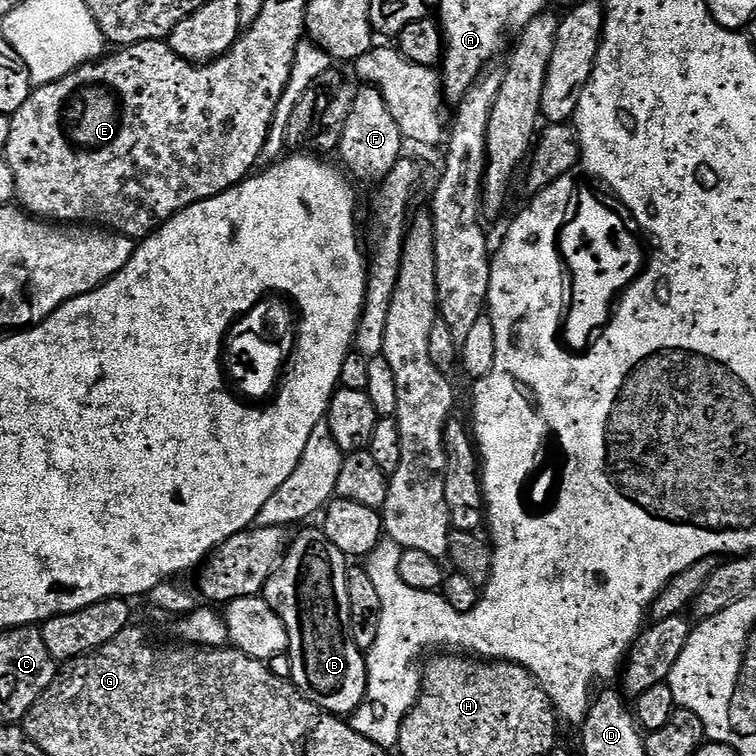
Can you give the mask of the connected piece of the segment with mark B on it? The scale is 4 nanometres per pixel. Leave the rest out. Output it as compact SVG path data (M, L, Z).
M319 527L307 528L303 529L305 532L297 540L295 537L289 543L279 568L268 579L262 595L280 615L288 631L287 656L293 663L291 683L322 711L348 718L368 694L368 662L365 653L354 646L354 638L350 634L350 594L346 594L346 574L350 560Z

